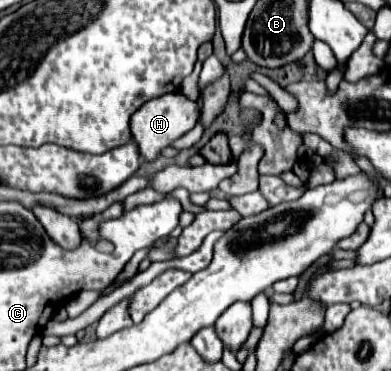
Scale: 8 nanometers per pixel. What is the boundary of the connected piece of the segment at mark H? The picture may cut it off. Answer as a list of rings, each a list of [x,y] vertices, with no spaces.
[[[168,93],[156,99],[150,99],[148,103],[144,103],[130,121],[130,131],[132,131],[132,139],[138,145],[140,157],[146,163],[152,163],[160,157],[160,153],[170,147],[176,139],[180,139],[184,133],[188,133],[198,119],[198,107],[196,103],[188,101],[182,93]]]

